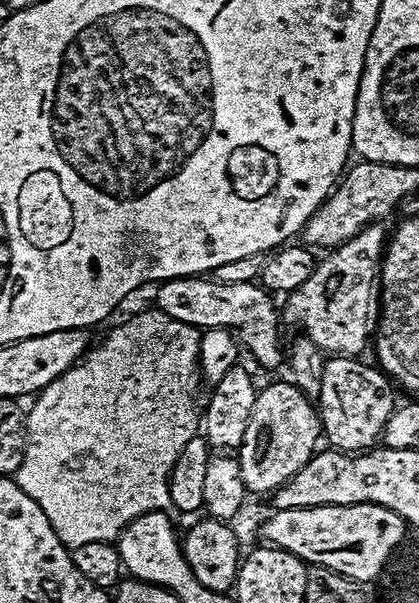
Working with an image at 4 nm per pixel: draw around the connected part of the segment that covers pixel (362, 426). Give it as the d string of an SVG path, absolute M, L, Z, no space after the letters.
M333 355L326 359L329 360L319 374L319 414L324 438L327 443L329 439L330 448L339 451L360 453L370 450L382 438L395 409L394 384L390 376L372 362L360 363L362 360L352 355Z

